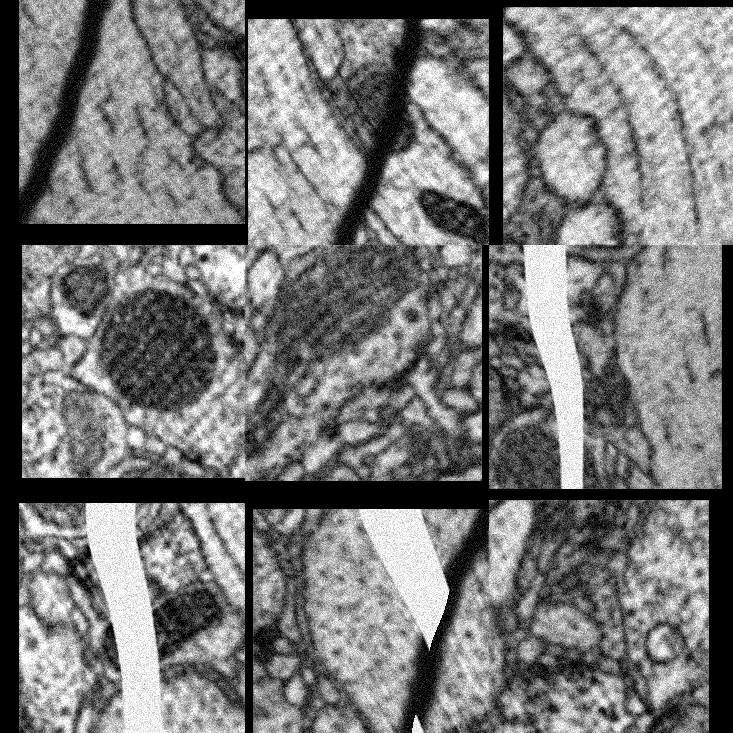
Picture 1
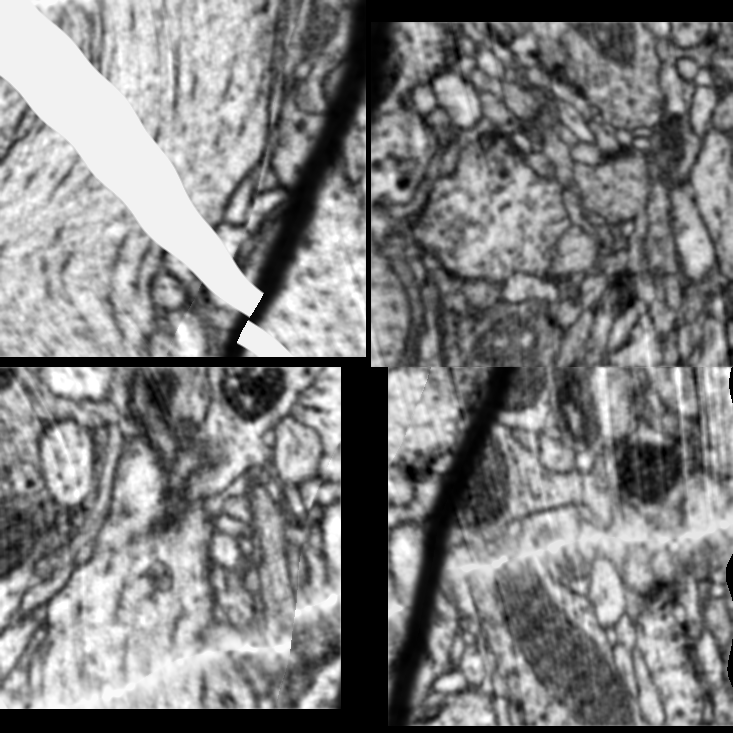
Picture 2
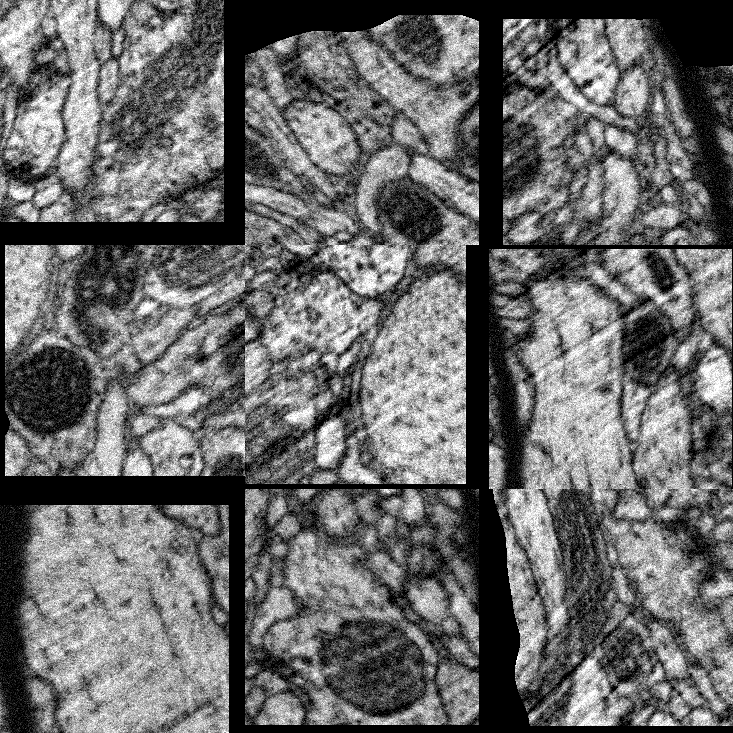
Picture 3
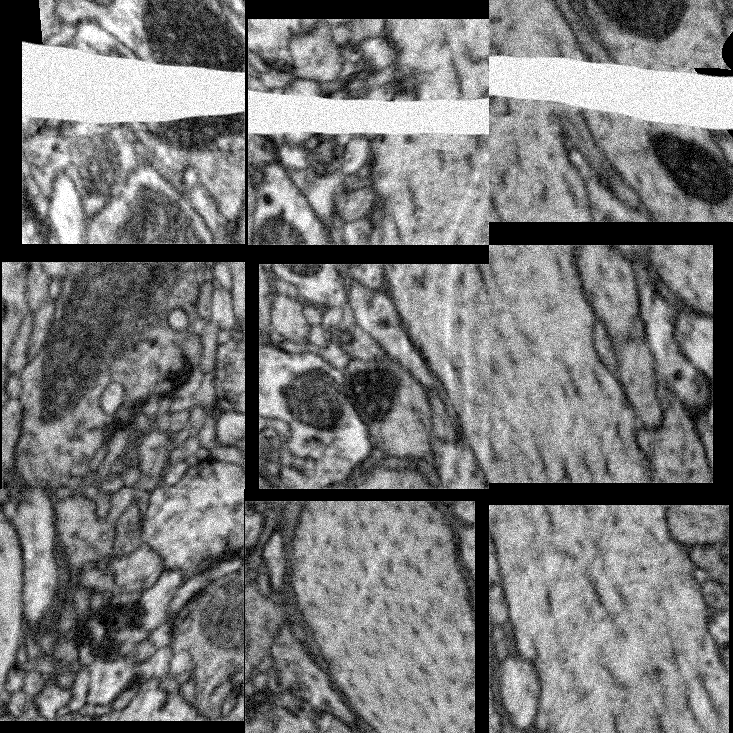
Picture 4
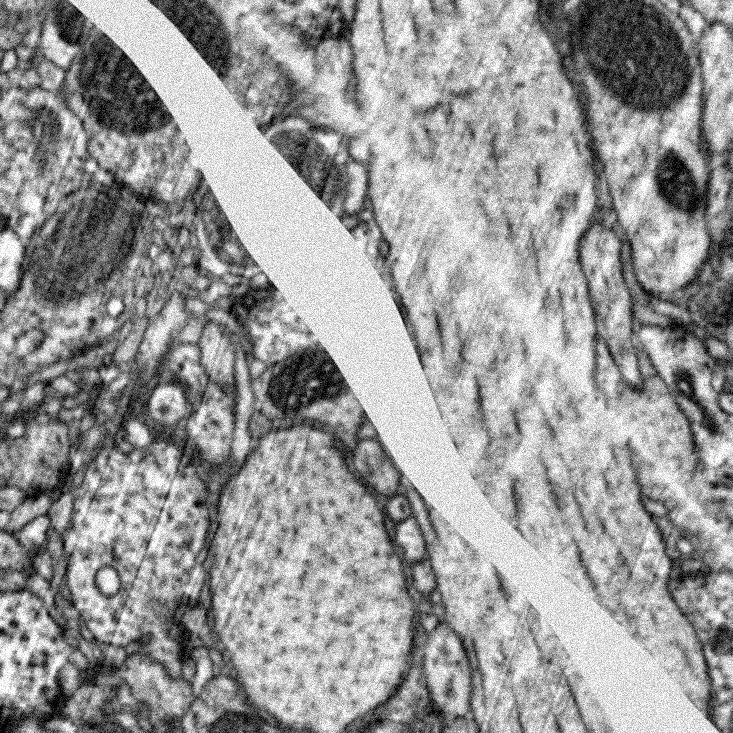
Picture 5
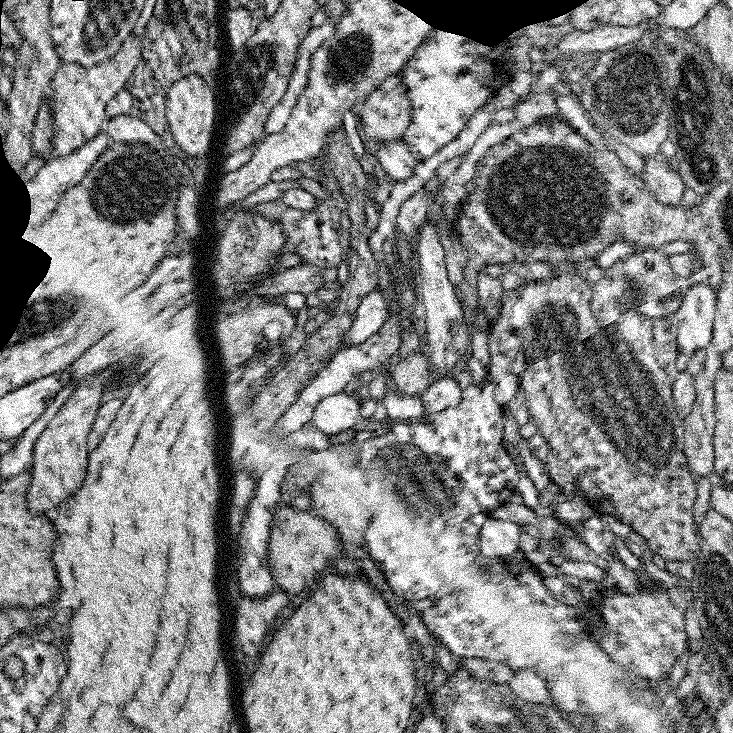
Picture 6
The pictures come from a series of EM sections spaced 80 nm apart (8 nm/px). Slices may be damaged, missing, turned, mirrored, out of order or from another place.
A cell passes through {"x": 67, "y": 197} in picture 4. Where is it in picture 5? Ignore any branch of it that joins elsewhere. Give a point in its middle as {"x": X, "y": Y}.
{"x": 5, "y": 252}

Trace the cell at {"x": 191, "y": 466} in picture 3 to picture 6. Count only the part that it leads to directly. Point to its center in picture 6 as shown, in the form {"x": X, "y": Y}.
{"x": 630, "y": 288}

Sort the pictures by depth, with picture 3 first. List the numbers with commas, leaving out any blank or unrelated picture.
3, 6, 2, 4, 1, 5

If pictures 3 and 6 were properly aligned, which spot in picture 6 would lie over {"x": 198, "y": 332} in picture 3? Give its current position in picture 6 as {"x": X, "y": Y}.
{"x": 623, "y": 173}

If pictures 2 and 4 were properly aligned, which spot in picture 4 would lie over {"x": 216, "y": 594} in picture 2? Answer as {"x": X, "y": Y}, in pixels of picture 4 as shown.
{"x": 382, "y": 163}

